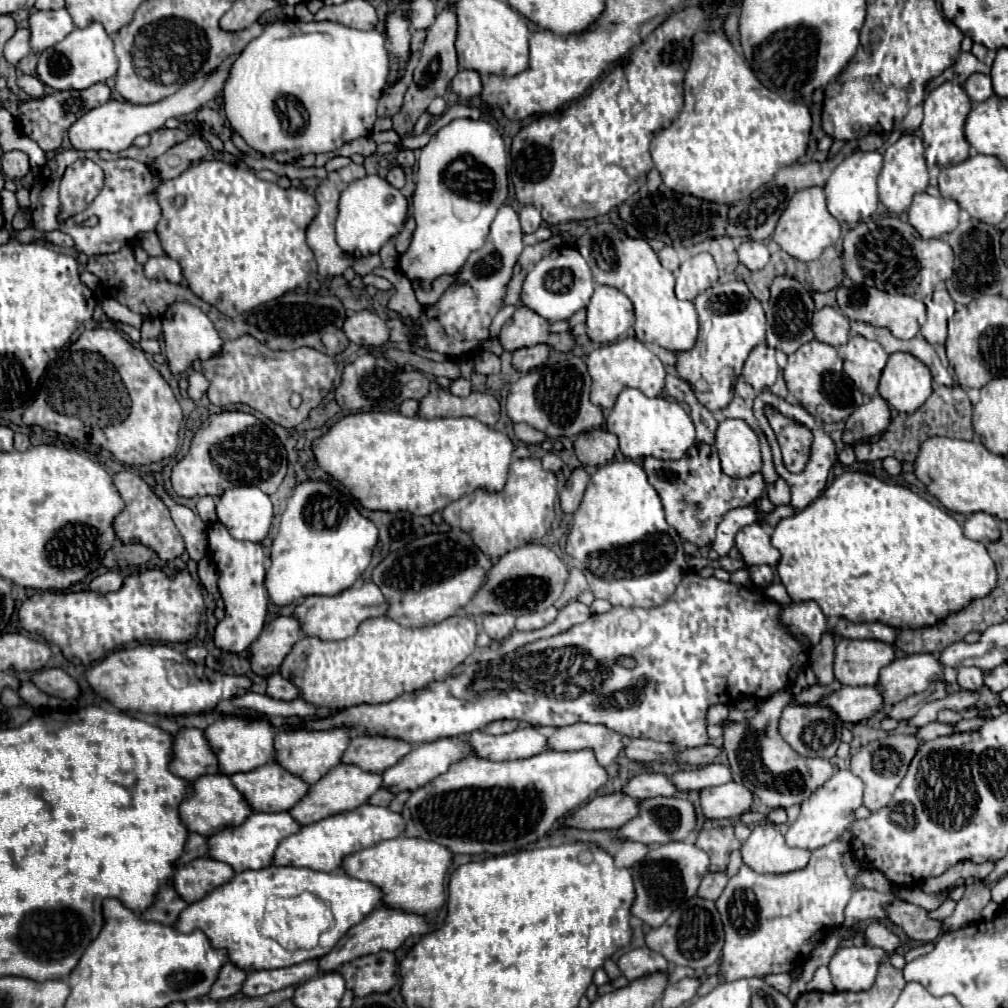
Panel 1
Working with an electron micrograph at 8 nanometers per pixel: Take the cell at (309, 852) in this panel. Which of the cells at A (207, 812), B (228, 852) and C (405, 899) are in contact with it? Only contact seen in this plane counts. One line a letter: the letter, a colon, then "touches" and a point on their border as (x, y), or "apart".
A: apart
B: touches (281, 842)
C: touches (368, 847)

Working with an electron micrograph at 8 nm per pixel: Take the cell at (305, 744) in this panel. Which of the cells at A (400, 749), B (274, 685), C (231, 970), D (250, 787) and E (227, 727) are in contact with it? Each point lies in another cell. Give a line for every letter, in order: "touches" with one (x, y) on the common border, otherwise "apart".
A: touches (346, 748)
B: apart
C: apart
D: touches (291, 773)
E: touches (273, 745)

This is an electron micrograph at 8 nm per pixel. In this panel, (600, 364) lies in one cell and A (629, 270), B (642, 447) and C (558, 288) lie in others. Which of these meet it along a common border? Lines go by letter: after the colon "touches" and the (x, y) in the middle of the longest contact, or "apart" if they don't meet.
A: touches (642, 341)
B: touches (636, 389)
C: apart

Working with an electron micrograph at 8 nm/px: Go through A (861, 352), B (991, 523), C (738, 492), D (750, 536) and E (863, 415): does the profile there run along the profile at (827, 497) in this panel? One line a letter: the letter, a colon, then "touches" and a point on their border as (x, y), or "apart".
A: apart
B: touches (969, 537)
C: apart
D: touches (776, 549)
E: apart

